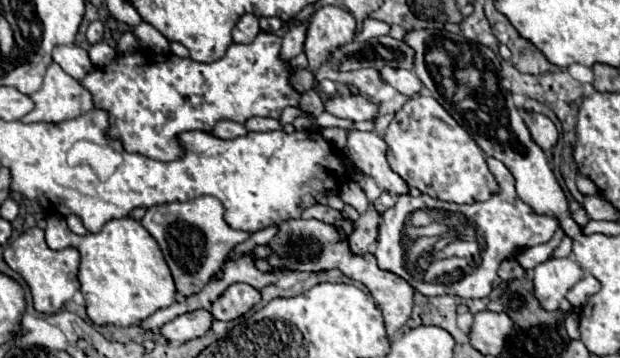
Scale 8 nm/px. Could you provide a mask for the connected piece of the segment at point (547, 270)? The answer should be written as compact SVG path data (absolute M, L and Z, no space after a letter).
M549 258L535 268L535 296L545 310L557 310L567 290L585 278L573 258Z

